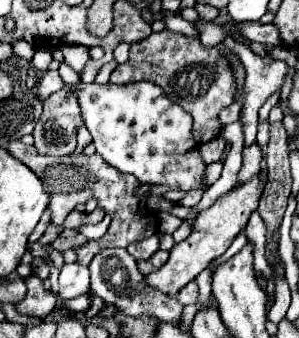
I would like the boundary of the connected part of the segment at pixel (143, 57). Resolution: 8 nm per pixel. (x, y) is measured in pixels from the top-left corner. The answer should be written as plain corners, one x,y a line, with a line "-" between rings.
169,30
153,32
146,39
131,44
128,62
119,64
111,72
109,82
123,84
144,80
161,86
175,104
193,116
193,138
197,144
205,144
221,134
219,112
235,100
235,80
219,46
203,48
199,40
189,40

